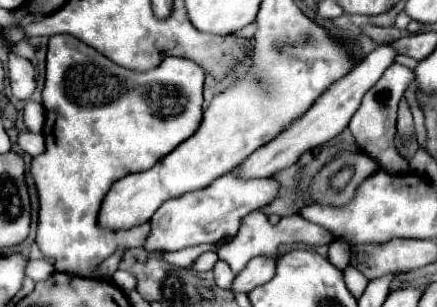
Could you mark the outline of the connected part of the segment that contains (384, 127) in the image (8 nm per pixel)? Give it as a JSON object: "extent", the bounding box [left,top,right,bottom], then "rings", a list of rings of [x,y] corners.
{"extent":[349,65,415,175],"rings":[[[391,65],[383,77],[365,93],[363,97],[363,103],[361,107],[357,109],[357,113],[353,115],[351,123],[349,123],[349,129],[357,141],[357,145],[369,153],[375,161],[378,161],[381,165],[381,169],[391,175],[399,175],[408,173],[409,165],[406,159],[404,159],[397,147],[395,147],[395,121],[397,121],[397,105],[401,101],[401,97],[405,95],[407,87],[415,81],[415,71],[405,67],[405,65]]]}

